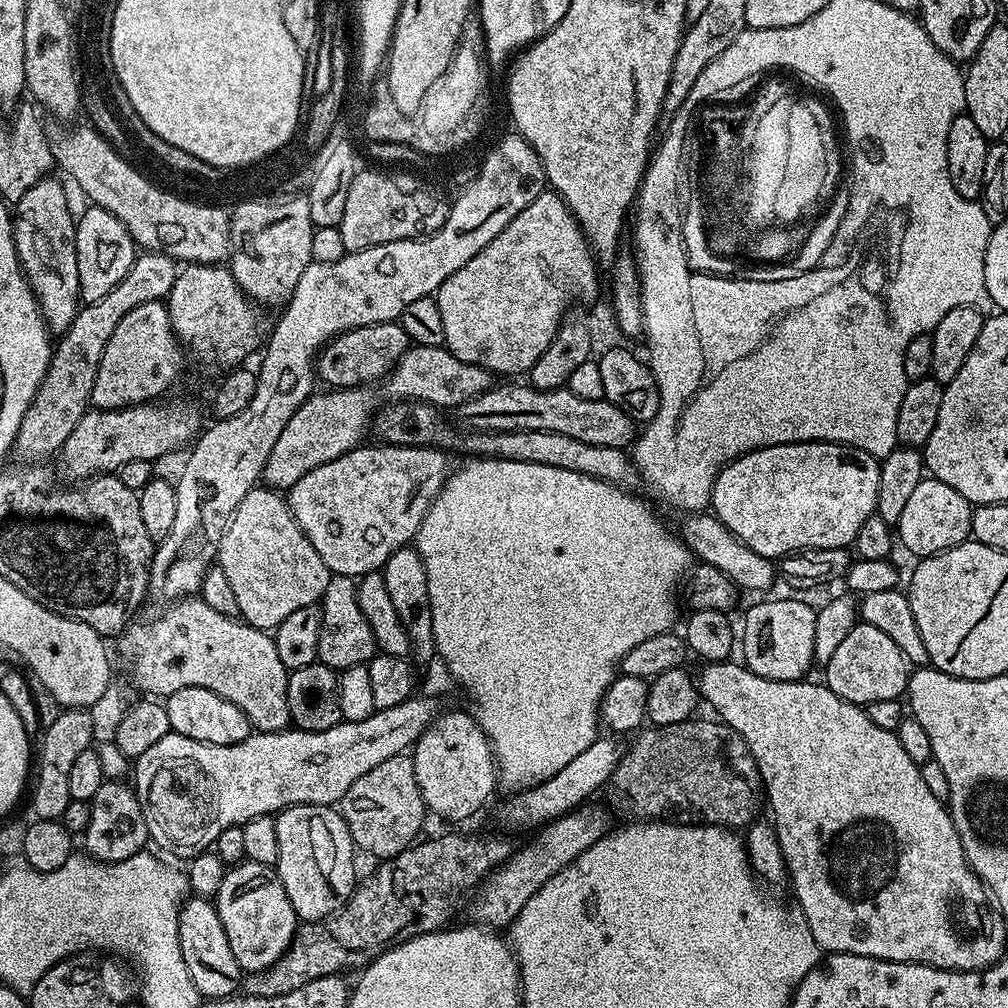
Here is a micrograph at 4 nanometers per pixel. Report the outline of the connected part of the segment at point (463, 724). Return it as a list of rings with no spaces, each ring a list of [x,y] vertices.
[[[467,711],[437,715],[410,752],[425,809],[444,820],[468,820],[498,788],[498,765],[486,734]]]

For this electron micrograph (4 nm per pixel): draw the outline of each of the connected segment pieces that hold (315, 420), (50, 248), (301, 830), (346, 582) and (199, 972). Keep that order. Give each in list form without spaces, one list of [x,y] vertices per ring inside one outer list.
[[[372,386],[338,388],[323,390],[324,392],[317,391],[309,396],[306,402],[302,402],[302,406],[298,406],[298,410],[294,410],[294,418],[290,418],[290,422],[286,422],[286,430],[282,430],[278,442],[274,442],[274,450],[270,450],[270,458],[266,458],[263,483],[273,490],[289,490],[304,474],[309,474],[315,467],[342,458],[352,448],[359,448],[368,428],[370,432],[374,413],[382,404],[382,400],[376,397],[374,389],[375,387]]]
[[[53,178],[34,182],[26,194],[14,204],[12,233],[16,253],[24,276],[36,295],[40,313],[49,333],[63,334],[74,322],[82,307],[78,282],[78,254],[76,253],[76,222],[68,205],[68,192]]]
[[[295,804],[275,813],[275,817],[278,830],[278,858],[274,867],[286,890],[286,898],[290,898],[290,906],[294,906],[301,921],[324,920],[348,901],[358,883],[356,860],[352,857],[352,835],[344,817],[335,807],[327,804]]]
[[[329,575],[324,595],[318,601],[322,626],[318,630],[316,659],[328,668],[343,670],[367,664],[377,655],[378,649],[370,630],[370,622],[366,622],[366,614],[362,614],[362,606],[358,606],[356,586],[357,581],[351,576]]]
[[[202,896],[185,899],[178,918],[178,942],[182,946],[182,962],[190,970],[190,978],[201,997],[209,1000],[227,1000],[237,995],[242,984],[238,958],[230,951],[226,930],[222,930],[222,918],[218,918],[215,903]]]

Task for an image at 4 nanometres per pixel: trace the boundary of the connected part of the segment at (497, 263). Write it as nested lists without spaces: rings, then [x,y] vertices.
[[[551,190],[538,194],[538,198],[534,198],[534,202],[530,202],[530,206],[526,206],[526,210],[522,210],[522,214],[514,217],[506,226],[506,230],[502,230],[502,234],[498,234],[498,238],[494,238],[486,246],[482,246],[482,250],[478,250],[478,254],[474,254],[474,258],[470,258],[470,262],[466,262],[466,266],[462,266],[462,270],[454,270],[454,274],[450,274],[450,278],[446,278],[446,282],[442,282],[440,289],[434,293],[438,311],[442,316],[443,329],[445,330],[443,347],[447,348],[450,354],[454,354],[454,358],[462,358],[462,362],[482,366],[487,372],[493,374],[501,372],[504,378],[519,377],[516,376],[519,372],[528,374],[534,364],[538,362],[538,358],[541,358],[543,352],[550,346],[551,340],[555,338],[556,332],[566,320],[564,311],[571,304],[578,303],[579,300],[595,298],[596,268],[598,269],[598,261],[592,254],[588,239],[584,236],[580,223],[576,221],[574,214],[566,206],[563,198]]]

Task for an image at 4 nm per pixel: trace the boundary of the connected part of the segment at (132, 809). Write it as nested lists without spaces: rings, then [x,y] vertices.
[[[105,782],[90,801],[90,826],[82,834],[83,851],[93,860],[103,860],[105,864],[116,864],[145,851],[149,843],[146,818],[142,814],[139,795],[124,782]]]

